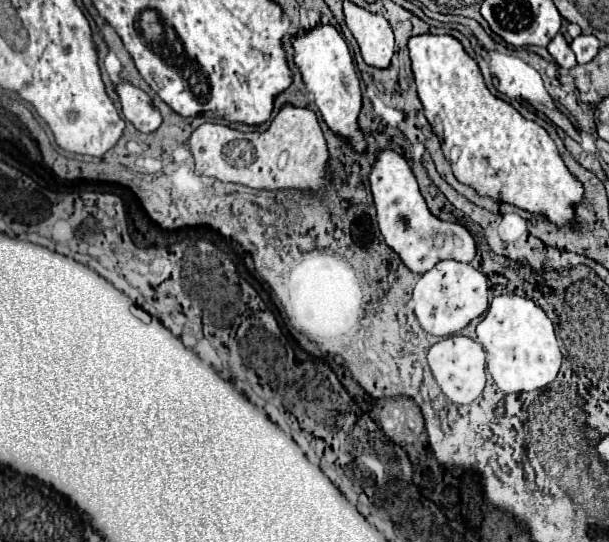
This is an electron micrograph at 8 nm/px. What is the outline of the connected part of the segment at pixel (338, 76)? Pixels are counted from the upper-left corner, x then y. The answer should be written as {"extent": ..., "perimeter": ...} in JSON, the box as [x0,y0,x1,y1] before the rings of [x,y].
{"extent":[291,23,365,151],"perimeter":[[[319,23],[309,31],[293,35],[291,47],[295,51],[293,61],[299,67],[307,91],[315,95],[315,105],[319,107],[323,121],[329,125],[331,131],[337,131],[337,135],[349,139],[349,143],[353,143],[357,151],[363,151],[365,139],[357,127],[357,117],[361,111],[361,89],[349,47],[339,35],[339,31],[333,25]]]}

